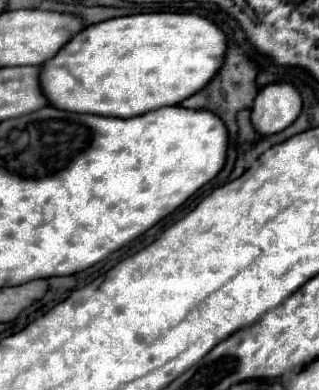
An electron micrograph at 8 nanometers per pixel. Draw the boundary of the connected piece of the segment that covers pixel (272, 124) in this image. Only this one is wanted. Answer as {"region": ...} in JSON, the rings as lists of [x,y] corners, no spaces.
{"region":[[[291,82],[267,84],[259,90],[255,98],[251,122],[255,130],[263,136],[277,134],[295,122],[301,112],[301,106],[301,90]]]}

